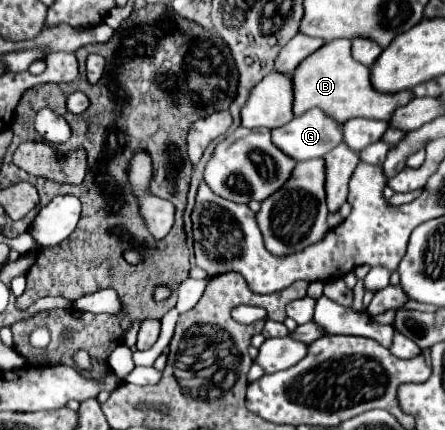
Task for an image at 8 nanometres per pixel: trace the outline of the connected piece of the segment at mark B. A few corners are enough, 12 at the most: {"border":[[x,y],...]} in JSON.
{"border":[[349,39],[329,41],[293,73],[295,115],[391,121],[415,97],[379,93]]}

